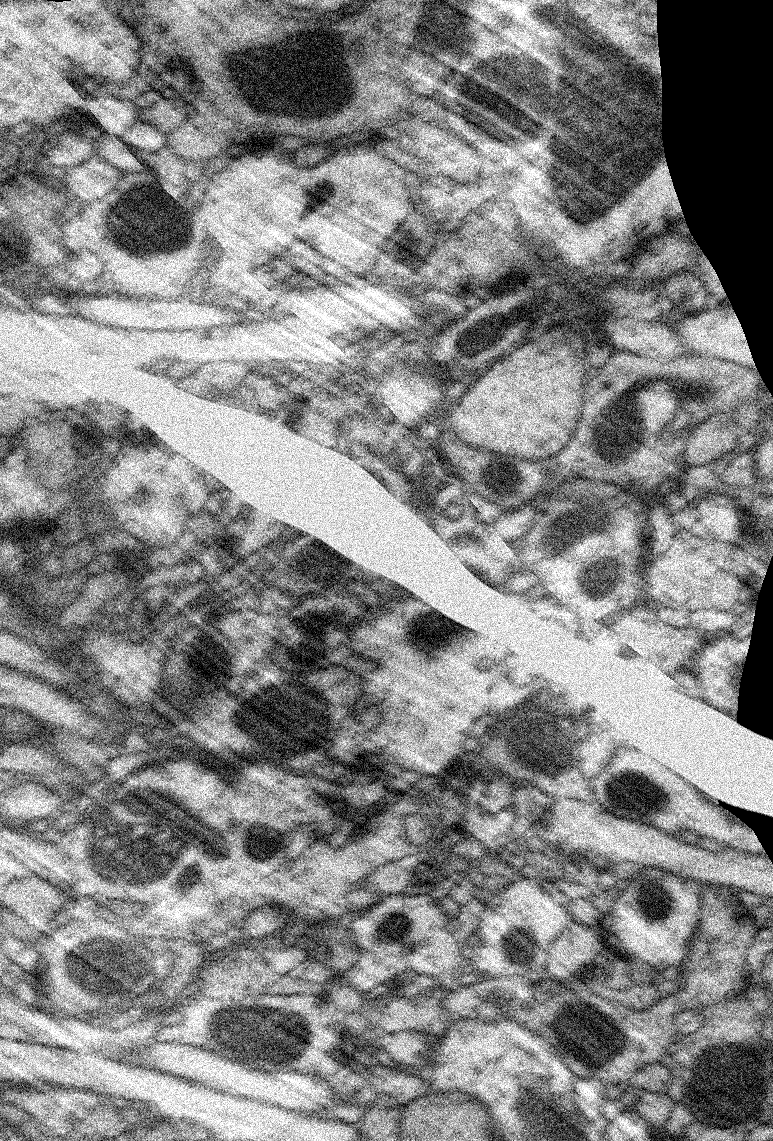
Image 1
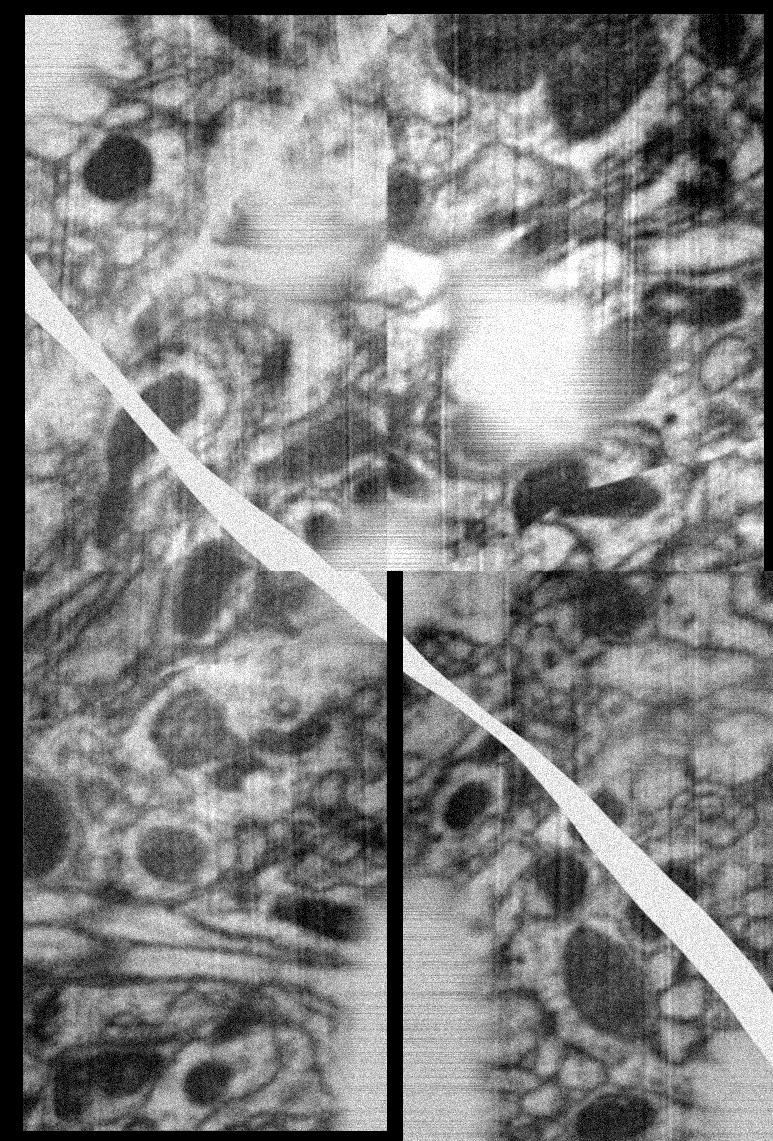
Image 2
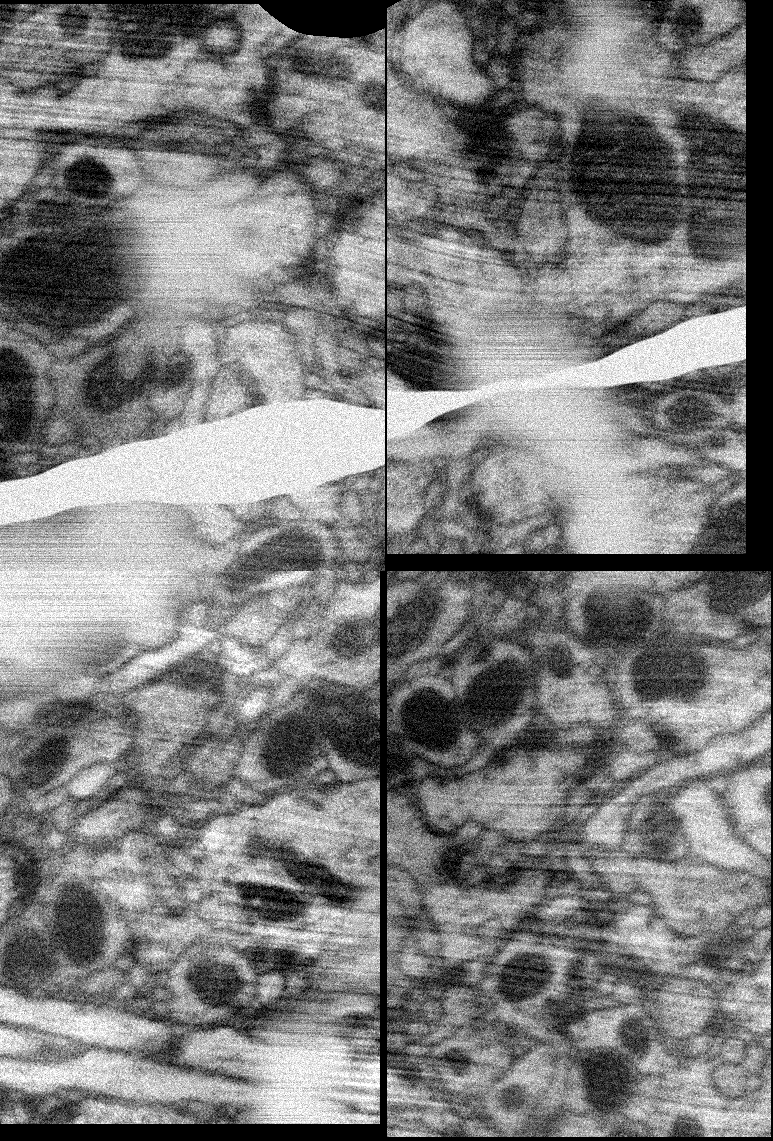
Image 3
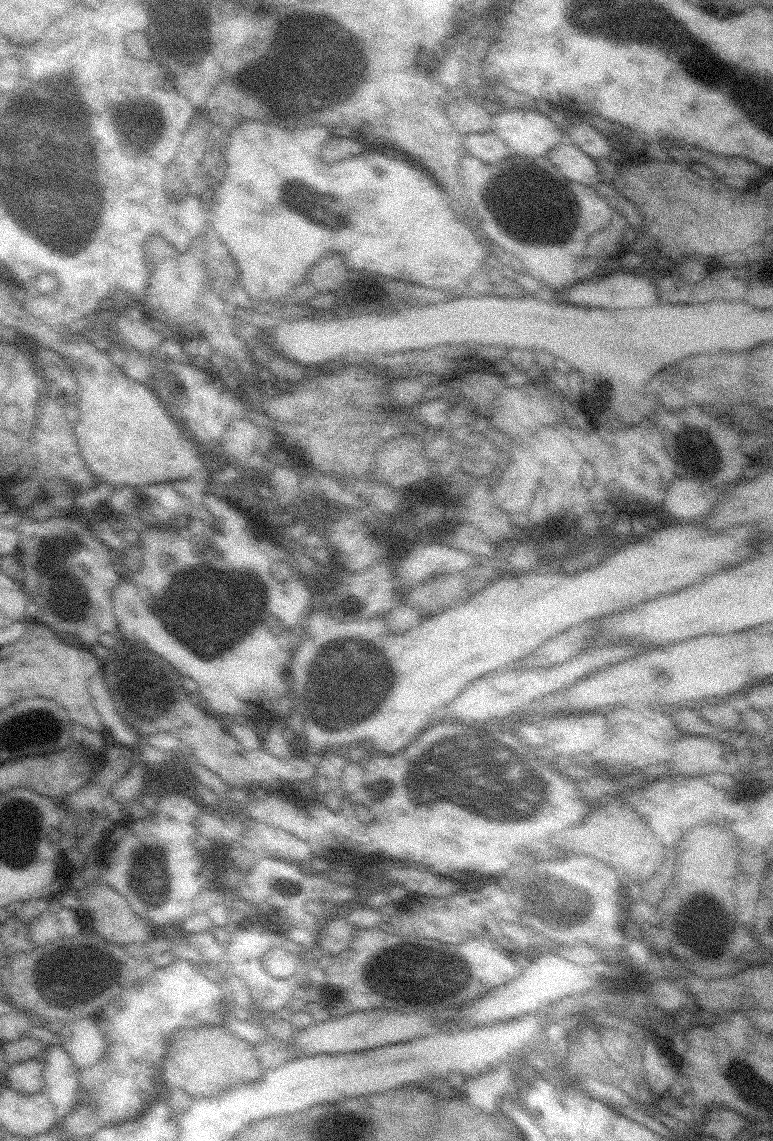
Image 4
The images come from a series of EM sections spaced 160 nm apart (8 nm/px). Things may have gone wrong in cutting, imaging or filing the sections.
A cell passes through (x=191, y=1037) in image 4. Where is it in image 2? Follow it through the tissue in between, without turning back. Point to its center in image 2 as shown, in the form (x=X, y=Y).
(x=498, y=1031)

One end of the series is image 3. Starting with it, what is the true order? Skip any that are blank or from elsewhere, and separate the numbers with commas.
3, 2, 1, 4

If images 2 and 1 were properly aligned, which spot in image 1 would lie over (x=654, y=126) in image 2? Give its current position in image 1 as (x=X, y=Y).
(x=666, y=200)

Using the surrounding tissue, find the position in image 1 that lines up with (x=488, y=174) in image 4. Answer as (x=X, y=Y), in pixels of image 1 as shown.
(x=156, y=170)

